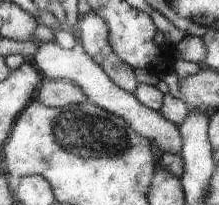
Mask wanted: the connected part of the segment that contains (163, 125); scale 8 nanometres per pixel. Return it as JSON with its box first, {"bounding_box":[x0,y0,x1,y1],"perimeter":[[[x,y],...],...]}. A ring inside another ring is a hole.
{"bounding_box":[33,40,183,155],"perimeter":[[[79,40],[73,48],[68,50],[61,48],[58,44],[57,41],[39,43],[33,61],[36,62],[43,75],[52,80],[69,80],[77,84],[84,91],[87,100],[108,112],[121,116],[131,129],[148,138],[157,149],[161,149],[164,153],[180,155],[183,140],[178,126],[165,119],[160,112],[145,107],[132,93],[116,86],[103,68],[86,54]]]}

